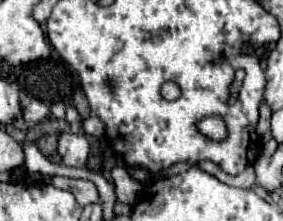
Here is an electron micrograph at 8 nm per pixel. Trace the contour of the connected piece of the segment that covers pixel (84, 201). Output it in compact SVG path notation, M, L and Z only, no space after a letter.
M60 177L58 179L58 187L68 189L76 195L76 201L80 205L90 205L90 203L98 203L98 189L92 181L86 179L68 179L68 177Z

